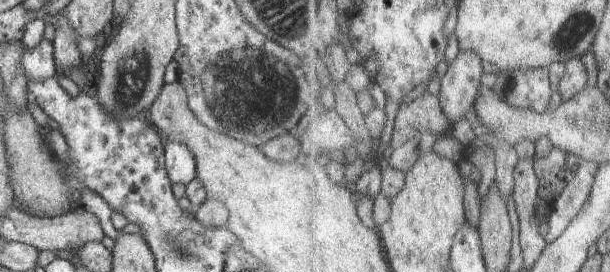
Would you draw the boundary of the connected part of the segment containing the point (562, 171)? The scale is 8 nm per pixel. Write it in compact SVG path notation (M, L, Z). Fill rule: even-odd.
M555 148L551 155L537 158L536 170L542 181L540 196L553 207L563 191L578 176L578 171L586 162L584 157Z

